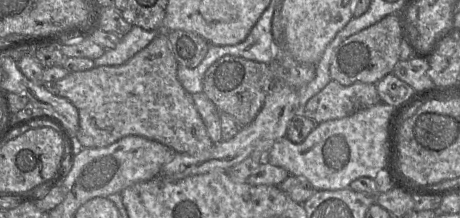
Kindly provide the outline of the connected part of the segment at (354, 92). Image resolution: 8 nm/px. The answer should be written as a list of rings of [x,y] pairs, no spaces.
[[[331,80],[308,100],[302,109],[302,115],[320,124],[348,117],[380,102],[375,84],[355,82],[345,86]]]

